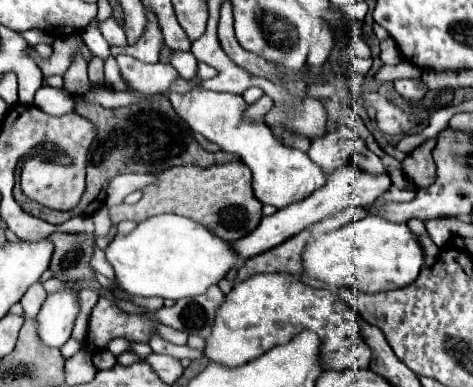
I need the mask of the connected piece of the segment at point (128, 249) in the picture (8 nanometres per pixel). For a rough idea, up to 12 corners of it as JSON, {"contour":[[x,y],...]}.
{"contour":[[178,214],[116,236],[128,294],[204,294],[240,264],[228,240]]}

